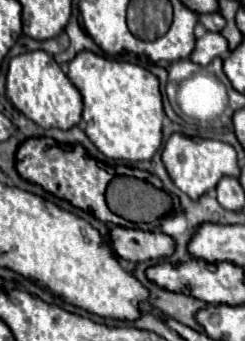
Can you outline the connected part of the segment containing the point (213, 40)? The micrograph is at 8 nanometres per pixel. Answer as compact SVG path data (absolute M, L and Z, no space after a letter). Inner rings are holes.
M207 32L201 38L197 38L197 46L195 46L193 54L191 54L191 60L195 64L207 66L213 58L225 56L227 52L229 52L227 40L221 34L217 34L217 32Z

